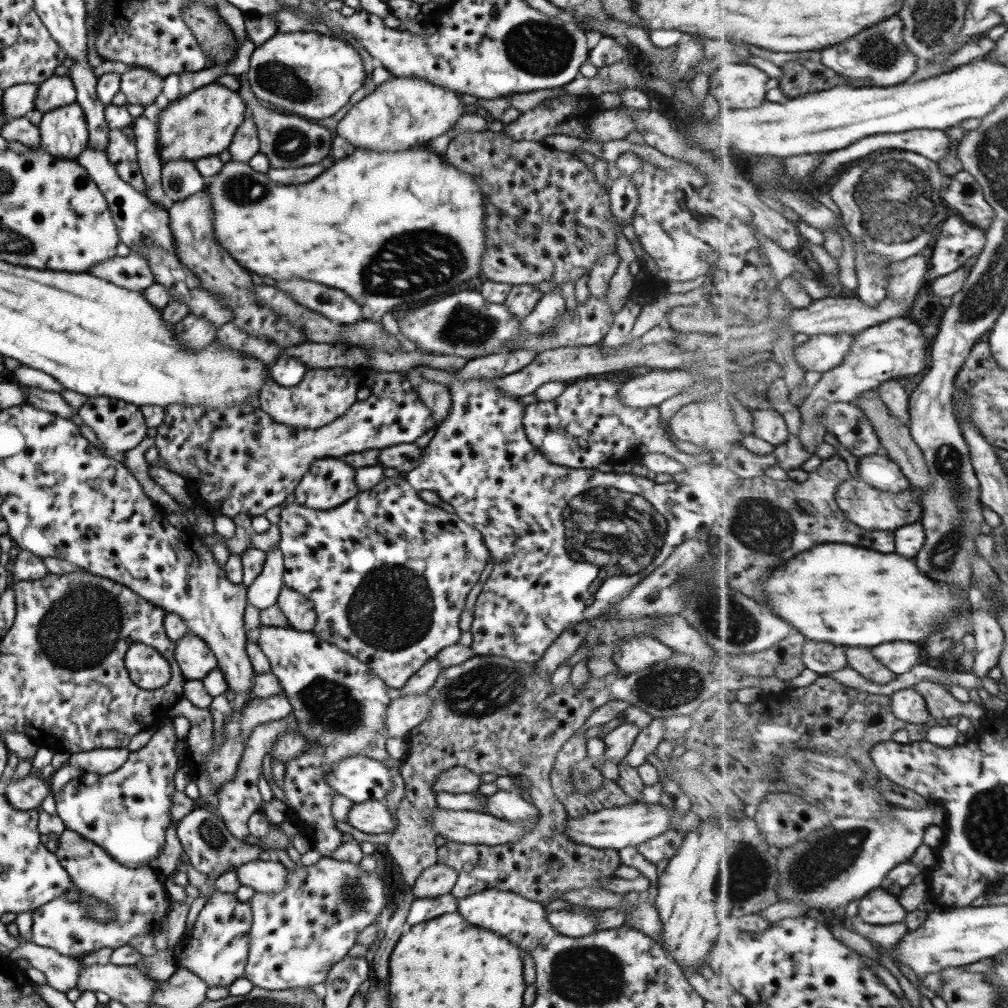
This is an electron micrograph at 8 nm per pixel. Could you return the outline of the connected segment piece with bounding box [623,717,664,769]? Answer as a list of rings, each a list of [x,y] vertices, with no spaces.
[[[663,717],[653,718],[648,726],[641,729],[623,762],[637,769],[641,764],[648,762],[648,756],[656,753],[663,740]]]

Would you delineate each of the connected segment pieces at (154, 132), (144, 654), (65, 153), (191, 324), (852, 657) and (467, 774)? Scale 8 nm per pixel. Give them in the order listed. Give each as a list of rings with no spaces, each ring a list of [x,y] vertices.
[[[154,101],[144,107],[144,114],[134,119],[130,125],[135,134],[137,161],[146,183],[146,196],[150,198],[150,202],[160,203],[167,210],[173,205],[173,202],[167,198],[162,188],[163,160],[158,150],[158,117],[164,106],[160,106],[158,102]]]
[[[132,643],[125,656],[125,667],[133,683],[144,690],[156,690],[168,684],[170,663],[153,647]]]
[[[77,102],[44,114],[38,129],[40,130],[38,147],[52,156],[75,160],[89,141],[88,122]]]
[[[188,314],[175,324],[175,335],[179,336],[180,342],[188,348],[200,350],[202,346],[215,340],[217,328],[218,326],[210,324],[201,316]]]
[[[847,647],[850,666],[862,673],[868,680],[888,684],[898,678],[898,673],[890,670],[873,652],[873,648]]]
[[[454,767],[439,774],[431,790],[434,795],[439,792],[471,793],[478,790],[480,785],[480,774],[474,774],[466,767]]]

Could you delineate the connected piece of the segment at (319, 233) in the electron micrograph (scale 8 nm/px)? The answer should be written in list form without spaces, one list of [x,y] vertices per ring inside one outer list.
[[[356,148],[356,152],[354,152],[352,156],[336,159],[336,162],[334,162],[332,166],[328,166],[328,170],[322,172],[318,178],[314,178],[314,180],[308,182],[308,184],[300,184],[300,186],[282,186],[282,184],[274,184],[267,173],[256,172],[249,166],[249,163],[230,160],[222,165],[221,171],[218,172],[217,175],[214,175],[214,178],[210,180],[210,184],[208,184],[204,189],[209,192],[209,200],[211,200],[213,210],[213,229],[215,230],[217,241],[221,242],[221,245],[228,251],[228,253],[230,253],[230,256],[234,258],[234,261],[236,261],[238,265],[244,269],[252,270],[252,272],[256,272],[256,274],[260,274],[260,276],[270,276],[270,278],[274,278],[274,280],[290,280],[290,278],[292,278],[292,280],[312,280],[312,282],[318,282],[318,284],[326,284],[326,286],[330,286],[330,288],[338,288],[338,290],[346,292],[352,300],[358,300],[362,316],[366,321],[382,323],[382,316],[384,316],[386,312],[392,312],[397,308],[406,307],[408,304],[412,304],[412,306],[426,304],[438,298],[445,297],[446,295],[454,294],[454,291],[459,291],[458,286],[466,284],[468,280],[472,280],[474,276],[481,274],[482,256],[484,256],[487,246],[487,228],[485,228],[485,224],[483,223],[485,215],[483,207],[484,196],[481,193],[477,182],[473,179],[473,176],[470,176],[467,172],[462,172],[455,166],[448,164],[443,154],[438,154],[429,149],[416,150],[416,148],[408,148],[396,152],[378,152],[378,154],[376,154],[376,152],[368,152],[368,150],[360,150],[360,148]]]

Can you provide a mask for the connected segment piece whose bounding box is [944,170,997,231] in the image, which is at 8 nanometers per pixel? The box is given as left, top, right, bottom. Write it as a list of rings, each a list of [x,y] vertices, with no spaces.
[[[966,170],[952,177],[945,194],[950,207],[958,209],[967,221],[987,231],[996,220],[996,209],[986,200],[982,184]]]

